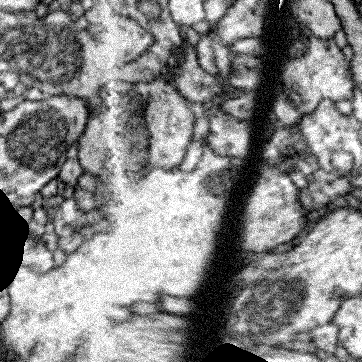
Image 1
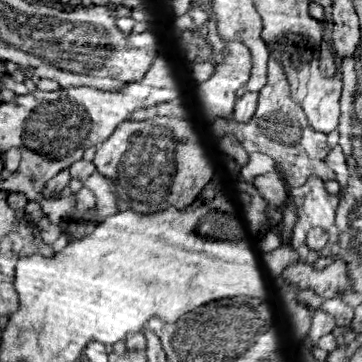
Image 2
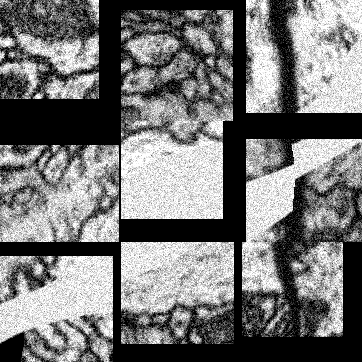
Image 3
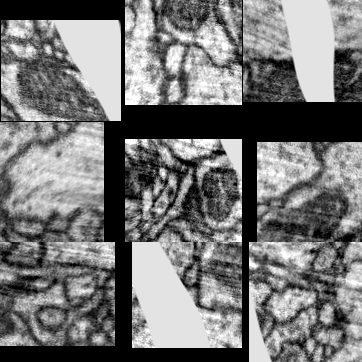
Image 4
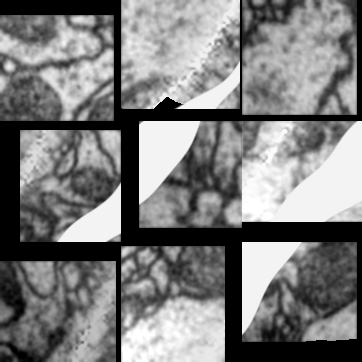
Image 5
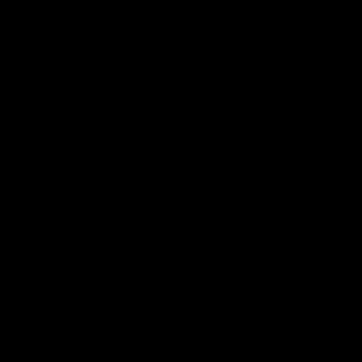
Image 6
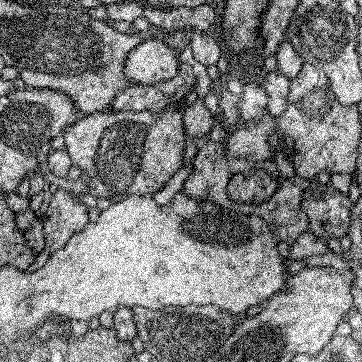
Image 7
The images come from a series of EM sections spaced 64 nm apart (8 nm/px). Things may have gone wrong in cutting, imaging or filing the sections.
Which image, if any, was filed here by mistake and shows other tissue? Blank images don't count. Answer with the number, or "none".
none

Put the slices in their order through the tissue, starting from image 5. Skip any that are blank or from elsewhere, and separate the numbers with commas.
5, 2, 1, 7, 3, 4

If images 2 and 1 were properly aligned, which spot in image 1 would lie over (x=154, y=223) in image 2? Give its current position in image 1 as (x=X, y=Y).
(x=144, y=193)

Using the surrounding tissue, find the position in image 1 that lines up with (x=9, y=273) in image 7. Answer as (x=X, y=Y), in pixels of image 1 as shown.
(x=23, y=285)

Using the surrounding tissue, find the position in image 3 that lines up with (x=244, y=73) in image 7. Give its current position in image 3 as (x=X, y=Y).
(x=256, y=41)

